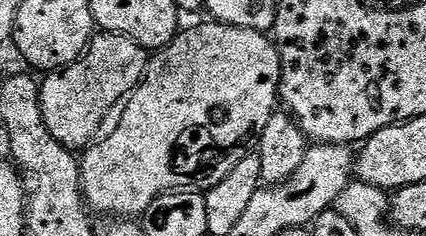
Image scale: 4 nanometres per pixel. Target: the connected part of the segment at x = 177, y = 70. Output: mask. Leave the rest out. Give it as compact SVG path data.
M210 20L208 24L197 25L194 29L182 28L171 44L156 50L146 60L145 73L141 76L141 82L137 84L124 102L123 108L120 110L120 113L122 113L121 118L117 121L117 126L109 134L106 132L100 140L90 144L84 150L83 156L85 158L82 156L79 161L81 166L81 192L86 206L94 214L96 214L95 212L110 213L110 218L113 219L137 219L147 211L147 207L151 207L151 203L155 198L164 193L214 189L216 185L223 183L223 179L227 179L227 175L231 175L231 167L235 167L238 160L233 155L221 157L221 153L237 152L237 155L248 154L263 135L263 127L267 127L267 119L271 119L271 115L278 112L279 94L277 88L281 78L281 64L279 63L276 44L265 33L260 33L254 29L240 29L234 25L222 25L220 21L214 20Z

